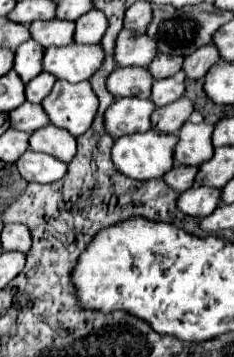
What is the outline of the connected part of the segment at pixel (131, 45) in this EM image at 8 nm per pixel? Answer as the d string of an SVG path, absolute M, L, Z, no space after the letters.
M120 31L114 47L118 67L146 67L156 53L158 51L154 51L154 43L146 39L146 33L138 35L136 31Z

